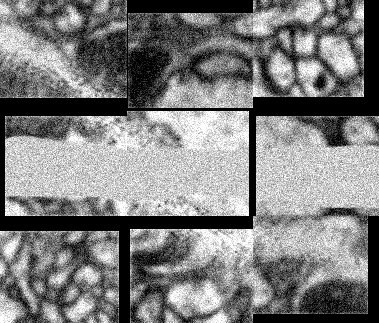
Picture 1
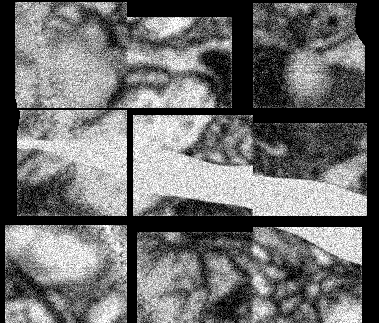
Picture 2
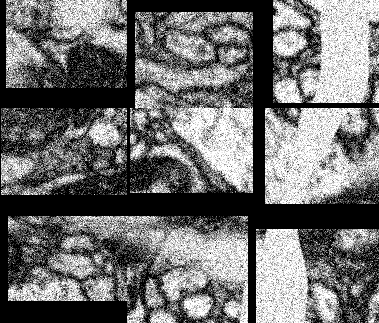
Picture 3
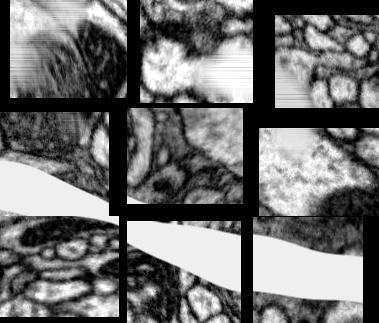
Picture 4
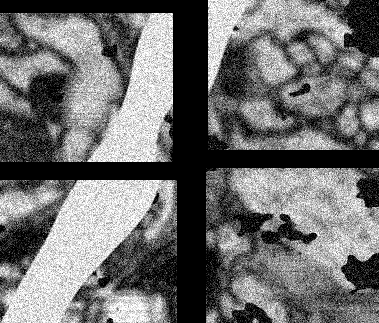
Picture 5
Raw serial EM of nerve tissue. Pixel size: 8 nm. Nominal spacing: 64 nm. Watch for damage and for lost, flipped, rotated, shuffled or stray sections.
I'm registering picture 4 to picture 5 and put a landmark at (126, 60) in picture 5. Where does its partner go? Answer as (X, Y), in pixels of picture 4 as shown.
(184, 34)

